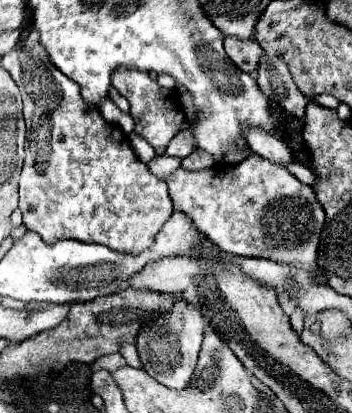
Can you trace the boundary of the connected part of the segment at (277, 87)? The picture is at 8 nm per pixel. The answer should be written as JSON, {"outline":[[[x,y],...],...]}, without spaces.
{"outline":[[[266,51],[262,53],[260,63],[258,63],[256,83],[264,91],[264,95],[268,95],[274,103],[284,107],[290,115],[303,120],[304,107],[306,107],[308,99],[298,91],[286,63],[282,63],[278,59],[278,55],[272,57]]]}

